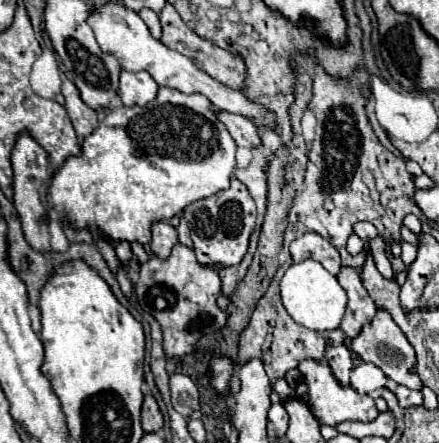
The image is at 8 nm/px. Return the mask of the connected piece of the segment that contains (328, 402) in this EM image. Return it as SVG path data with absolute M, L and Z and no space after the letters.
M301 360L297 370L303 374L305 384L309 386L309 408L311 412L319 418L321 424L335 426L345 420L359 420L359 422L369 422L379 416L379 410L373 402L371 396L359 396L353 388L343 388L337 384L335 376L331 374L331 368L327 362L317 362L317 360Z

